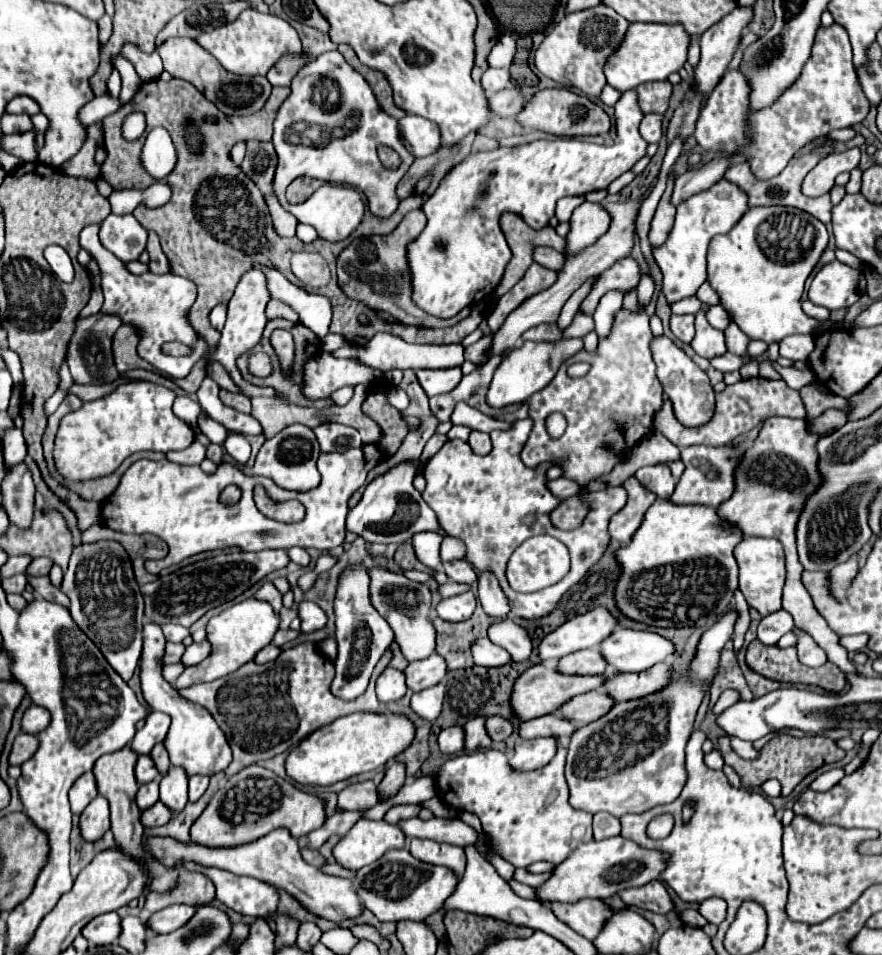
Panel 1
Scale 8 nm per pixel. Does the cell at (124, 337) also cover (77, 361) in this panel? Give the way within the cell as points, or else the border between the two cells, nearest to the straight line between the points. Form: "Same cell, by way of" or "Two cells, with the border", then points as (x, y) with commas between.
Two cells, with the border (118, 375), (116, 366), (114, 365), (111, 344), (114, 333), (118, 330), (118, 327), (120, 325), (123, 325), (123, 323)

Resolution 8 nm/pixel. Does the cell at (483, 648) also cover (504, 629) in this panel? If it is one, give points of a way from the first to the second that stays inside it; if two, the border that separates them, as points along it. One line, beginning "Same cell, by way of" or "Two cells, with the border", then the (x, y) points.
Two cells, with the border (487, 637), (494, 645), (499, 645), (506, 649), (510, 654), (511, 660)

